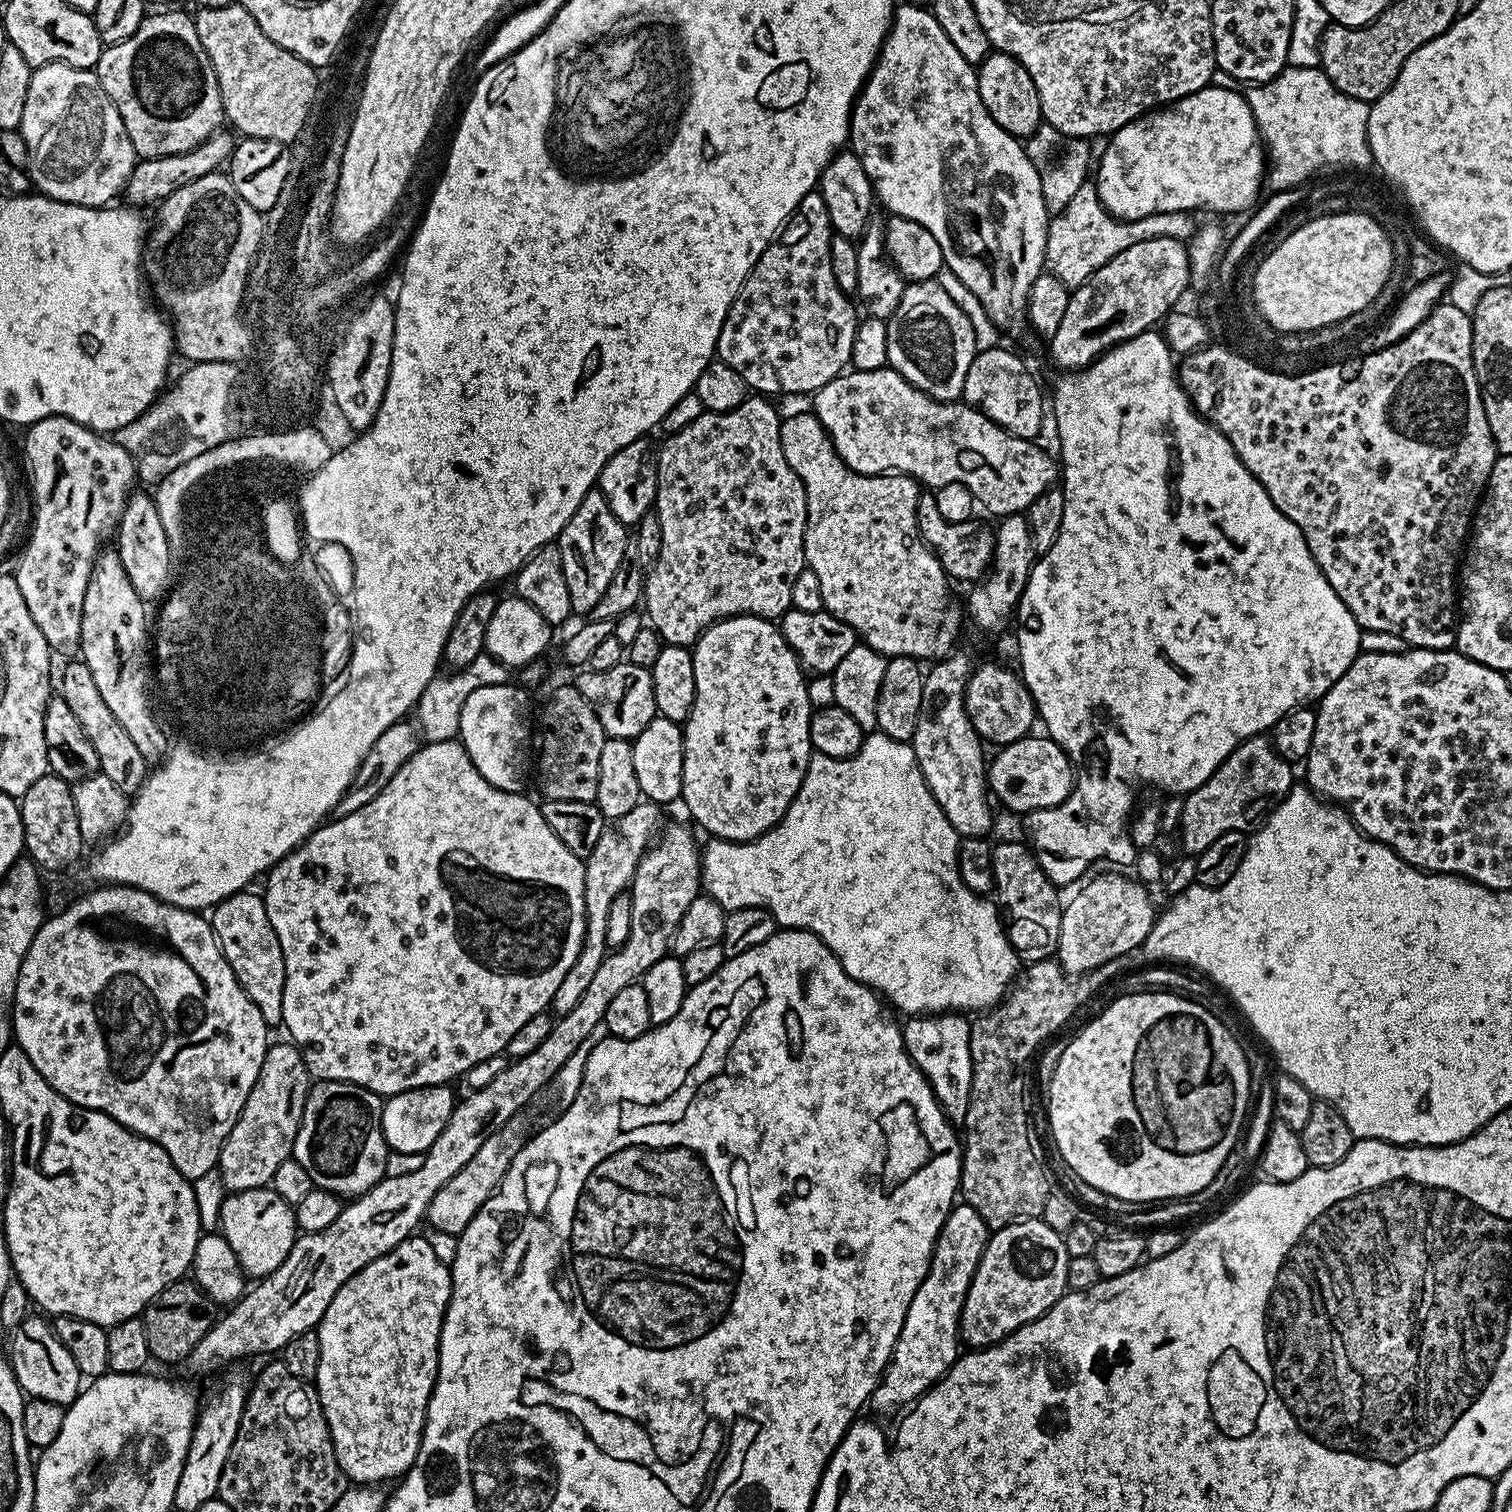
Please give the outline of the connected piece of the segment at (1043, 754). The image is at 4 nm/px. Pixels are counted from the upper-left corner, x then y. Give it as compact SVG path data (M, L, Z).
M1029 734L1021 738L1018 742L1010 742L999 749L996 757L991 757L990 763L986 768L988 786L993 797L996 796L1012 812L1037 812L1043 808L1056 808L1060 805L1074 787L1074 769L1071 760L1054 743L1051 736L1047 734Z

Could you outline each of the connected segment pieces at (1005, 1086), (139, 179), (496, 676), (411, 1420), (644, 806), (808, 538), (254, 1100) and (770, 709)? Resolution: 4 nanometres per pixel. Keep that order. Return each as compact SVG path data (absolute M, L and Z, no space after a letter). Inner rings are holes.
M1055 959L1040 960L1037 964L1028 964L1019 973L1018 979L1008 989L1003 1000L984 1010L971 1021L970 1058L972 1059L972 1089L970 1106L962 1128L968 1133L962 1136L962 1159L960 1161L959 1191L963 1199L995 1230L1005 1224L1015 1224L1017 1220L1039 1218L1042 1206L1050 1191L1048 1185L1049 1169L1045 1161L1036 1157L1036 1148L1032 1145L1032 1132L1028 1129L1028 1108L1024 1105L1024 1080L1020 1077L1020 1064L1032 1056L1032 1051L1047 1036L1052 1036L1076 1011L1080 1004L1091 998L1116 971L1122 966L1120 960L1111 960L1083 976L1073 978L1060 967Z
M216 131L206 142L202 142L197 148L189 152L159 156L158 158L137 159L134 170L124 187L123 199L128 199L125 201L132 206L141 206L140 204L156 206L161 200L174 194L174 190L182 190L182 186L188 185L189 182L194 182L206 174L223 169L227 165L234 147L233 133L224 131Z
M487 653L479 655L462 671L437 675L427 684L416 707L416 715L418 714L416 720L423 739L429 743L455 739L460 731L462 706L469 703L482 686L505 684L509 678L509 669Z
M413 1234L398 1246L394 1246L394 1250L382 1254L382 1258L378 1258L362 1270L358 1270L358 1274L350 1277L338 1290L338 1294L334 1294L330 1306L326 1306L326 1314L322 1314L320 1323L315 1329L318 1334L318 1342L322 1346L322 1358L318 1358L318 1374L314 1387L317 1396L320 1397L320 1405L332 1435L332 1445L336 1451L340 1469L349 1481L360 1486L376 1486L381 1483L379 1480L393 1479L392 1481L395 1481L397 1478L403 1477L404 1473L411 1468L412 1463L416 1461L416 1455L420 1449L420 1439L424 1433L424 1419L428 1416L432 1387L436 1384L436 1371L440 1357L440 1331L451 1293L452 1274L449 1265L445 1261L444 1264L440 1261L440 1256L430 1241L423 1240L420 1234Z
M651 802L636 804L634 810L630 810L630 814L622 814L622 818L611 821L605 827L602 838L598 838L594 850L586 858L584 865L584 901L586 902L584 945L578 958L574 958L574 966L566 970L566 978L562 978L558 990L554 990L550 1008L557 1017L570 1014L570 1010L574 1010L574 1005L581 1000L583 992L590 986L595 972L598 971L598 966L602 966L606 955L606 918L610 918L610 902L614 902L614 898L618 898L618 894L625 892L631 885L638 862L648 851L661 827L660 812L662 808L659 804Z
M808 410L781 419L780 441L790 470L798 474L806 490L808 517L804 531L804 559L806 567L818 574L824 611L846 622L863 643L886 658L911 656L921 662L943 660L957 647L962 608L948 593L948 573L936 553L920 537L916 511L921 485L903 474L867 476L850 470L834 450L822 422L818 422L816 415Z
M291 1042L283 1043L269 1043L268 1053L262 1062L262 1070L258 1074L258 1082L254 1082L254 1090L250 1090L250 1098L246 1098L246 1106L242 1106L242 1114L238 1114L238 1122L234 1122L234 1130L230 1130L228 1141L220 1151L218 1171L220 1180L229 1193L245 1192L271 1185L274 1170L278 1170L278 1166L282 1166L282 1162L286 1162L292 1156L292 1147L306 1106L310 1077L300 1049Z
M731 616L725 620L717 620L691 645L692 661L694 662L694 706L688 719L682 725L684 733L684 757L682 758L682 790L680 800L688 807L688 812L705 828L709 837L717 840L756 840L762 834L775 828L778 821L790 810L790 802L798 794L802 782L806 778L808 764L812 761L814 749L810 742L810 722L814 707L808 697L808 683L805 669L801 668L800 660L794 650L786 642L783 632L771 620L760 616Z

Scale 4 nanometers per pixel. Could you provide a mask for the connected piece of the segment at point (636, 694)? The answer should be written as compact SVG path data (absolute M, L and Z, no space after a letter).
M627 662L614 666L611 670L584 670L574 687L590 702L594 714L598 714L598 722L602 722L605 737L613 740L633 741L646 726L657 716L654 702L654 682L649 669L634 666Z

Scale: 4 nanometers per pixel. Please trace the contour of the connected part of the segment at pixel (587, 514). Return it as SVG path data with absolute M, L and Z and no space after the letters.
M593 490L585 494L560 531L558 543L573 613L591 614L594 606L598 606L598 598L606 594L606 586L610 578L614 578L618 562L622 562L626 546L630 543L629 529L614 518L614 510L610 510L610 502L606 502L604 495L599 490Z

